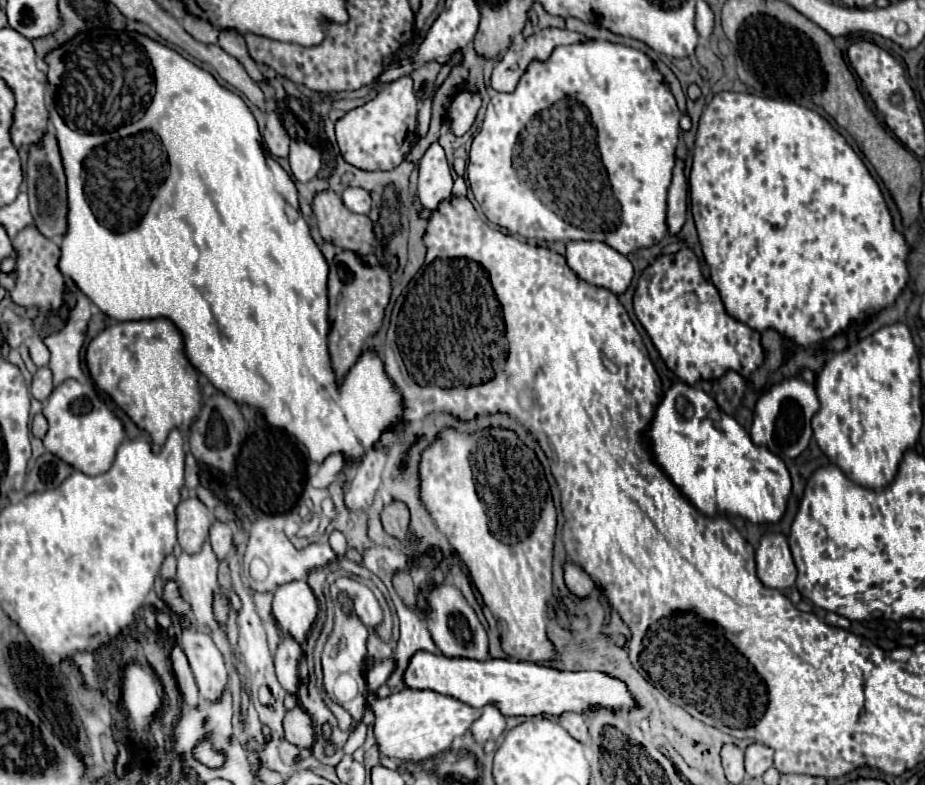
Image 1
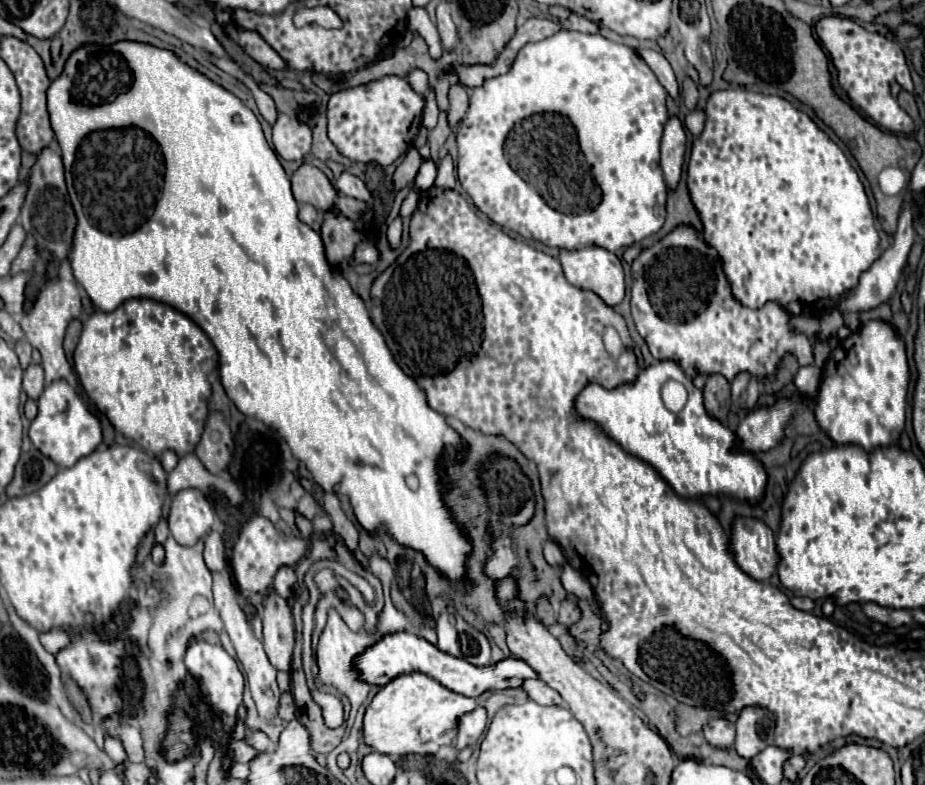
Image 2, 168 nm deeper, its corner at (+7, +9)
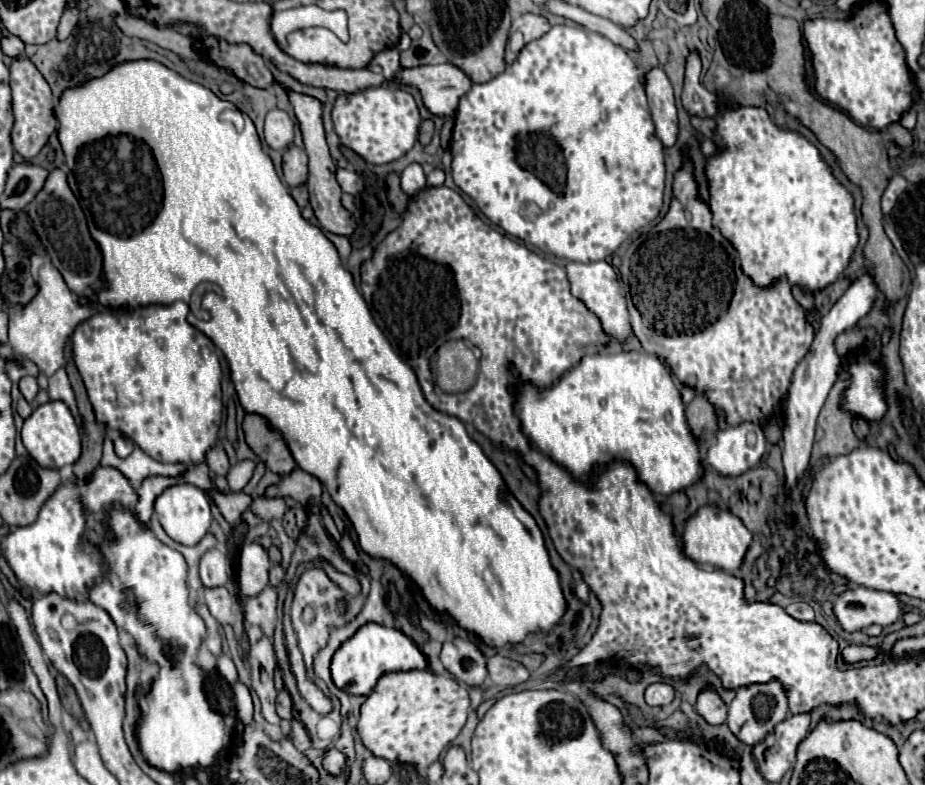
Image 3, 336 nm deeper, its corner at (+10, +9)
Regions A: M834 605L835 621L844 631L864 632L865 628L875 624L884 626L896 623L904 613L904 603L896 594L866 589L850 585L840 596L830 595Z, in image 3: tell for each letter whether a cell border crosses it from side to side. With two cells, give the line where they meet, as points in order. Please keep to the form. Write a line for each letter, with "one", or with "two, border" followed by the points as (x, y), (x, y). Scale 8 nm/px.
A: one

